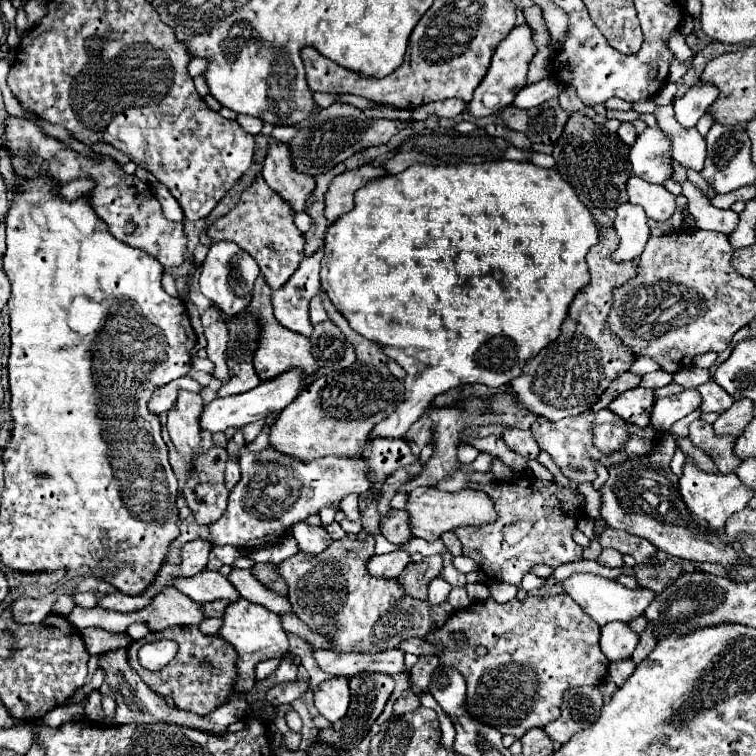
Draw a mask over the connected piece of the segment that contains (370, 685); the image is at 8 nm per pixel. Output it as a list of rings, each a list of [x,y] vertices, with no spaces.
[[[355,675],[349,679],[349,687],[351,687],[351,707],[349,713],[339,719],[333,727],[329,729],[321,729],[317,733],[317,743],[325,743],[331,747],[345,747],[345,745],[359,745],[363,741],[363,737],[369,733],[373,721],[381,715],[391,691],[393,691],[393,679],[389,675]]]

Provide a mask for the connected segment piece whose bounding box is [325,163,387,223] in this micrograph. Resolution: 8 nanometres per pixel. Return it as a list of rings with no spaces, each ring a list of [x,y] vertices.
[[[363,165],[353,171],[345,171],[345,175],[337,175],[327,193],[325,193],[325,217],[333,223],[337,217],[353,209],[353,193],[361,189],[367,181],[385,175],[387,171],[381,165]]]

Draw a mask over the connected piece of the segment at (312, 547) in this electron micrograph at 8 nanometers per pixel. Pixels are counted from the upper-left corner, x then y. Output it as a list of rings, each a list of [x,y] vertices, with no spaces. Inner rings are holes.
[[[305,521],[293,527],[293,537],[299,545],[299,551],[305,553],[307,557],[315,557],[331,545],[331,537],[323,527],[311,527]]]

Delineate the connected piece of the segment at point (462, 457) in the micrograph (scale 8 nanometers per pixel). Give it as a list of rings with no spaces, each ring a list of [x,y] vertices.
[[[465,443],[459,445],[457,459],[459,459],[461,463],[473,463],[473,461],[477,459],[477,455],[479,455],[479,451],[477,451],[473,445],[465,445]]]

